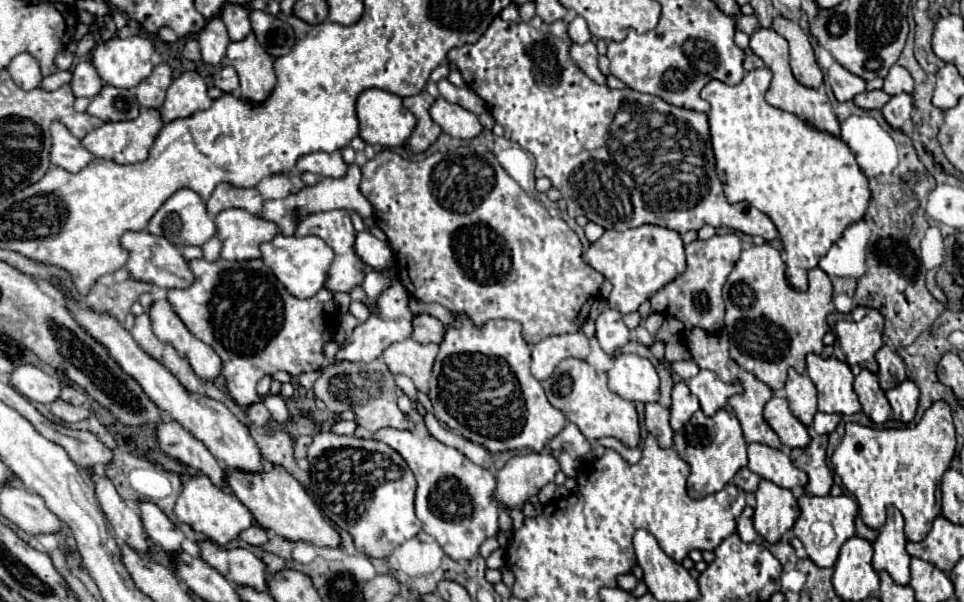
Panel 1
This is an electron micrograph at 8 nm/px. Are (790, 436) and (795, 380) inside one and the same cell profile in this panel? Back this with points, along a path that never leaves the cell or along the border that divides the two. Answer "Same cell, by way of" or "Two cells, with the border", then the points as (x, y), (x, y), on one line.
Two cells, with the border (783, 395), (788, 400), (790, 411), (794, 414), (794, 417), (797, 417), (809, 428)

